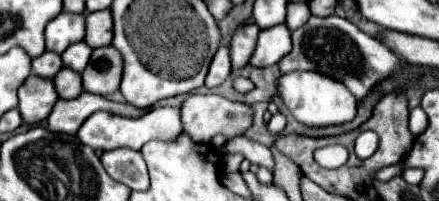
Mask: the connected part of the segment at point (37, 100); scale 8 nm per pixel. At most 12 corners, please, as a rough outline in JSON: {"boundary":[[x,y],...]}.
{"boundary":[[30,74],[18,88],[22,120],[48,118],[58,92],[50,78]]}

